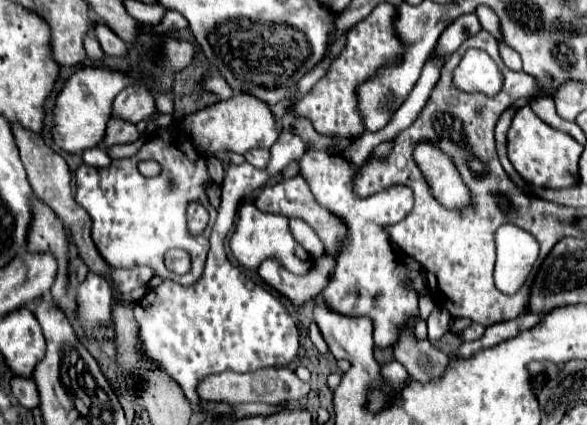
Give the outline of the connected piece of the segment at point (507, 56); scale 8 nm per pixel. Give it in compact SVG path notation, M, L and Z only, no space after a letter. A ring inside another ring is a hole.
M499 43L499 53L501 53L501 59L503 59L503 63L507 65L507 69L521 71L521 57L519 57L513 49L509 49L507 45Z

